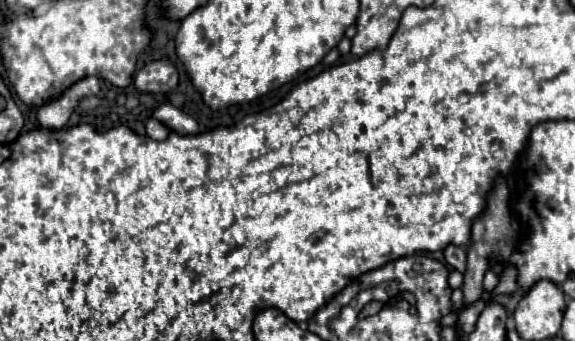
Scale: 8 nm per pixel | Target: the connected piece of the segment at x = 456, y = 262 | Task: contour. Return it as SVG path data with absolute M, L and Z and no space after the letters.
M450 244L450 246L444 248L444 258L446 258L446 262L448 262L454 270L458 270L458 272L462 272L462 274L466 272L466 250L464 250L464 248Z

